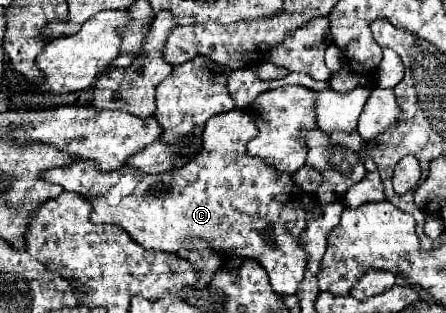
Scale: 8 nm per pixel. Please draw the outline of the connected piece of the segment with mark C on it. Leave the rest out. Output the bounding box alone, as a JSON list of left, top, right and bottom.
[42,108,320,296]

